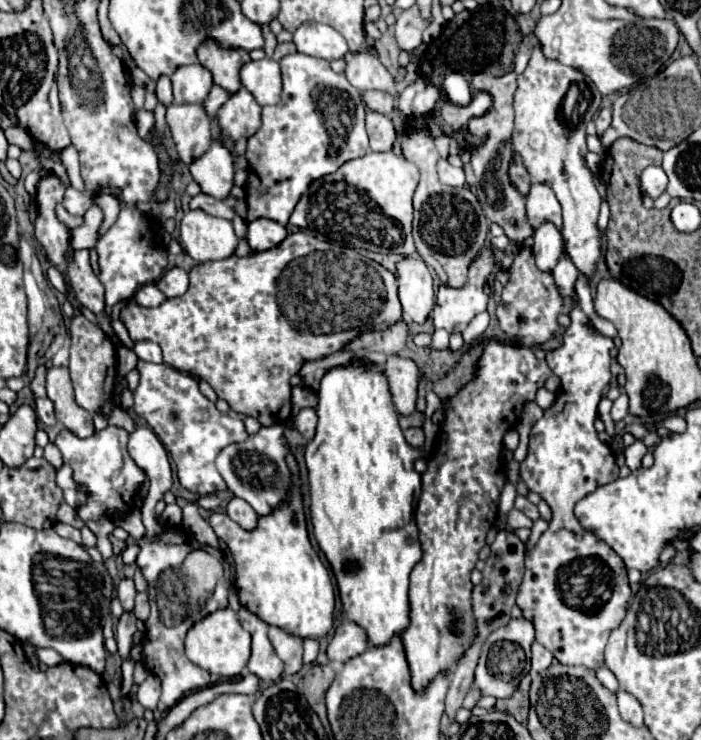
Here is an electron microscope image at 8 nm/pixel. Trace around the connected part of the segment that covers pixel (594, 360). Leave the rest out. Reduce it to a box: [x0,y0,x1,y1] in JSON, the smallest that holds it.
[518,303,630,669]

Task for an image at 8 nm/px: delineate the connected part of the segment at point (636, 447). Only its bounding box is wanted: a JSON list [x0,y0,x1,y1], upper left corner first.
[624,439,646,471]

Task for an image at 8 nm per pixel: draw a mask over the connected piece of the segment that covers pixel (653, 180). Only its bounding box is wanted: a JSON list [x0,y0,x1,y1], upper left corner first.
[642,165,668,199]

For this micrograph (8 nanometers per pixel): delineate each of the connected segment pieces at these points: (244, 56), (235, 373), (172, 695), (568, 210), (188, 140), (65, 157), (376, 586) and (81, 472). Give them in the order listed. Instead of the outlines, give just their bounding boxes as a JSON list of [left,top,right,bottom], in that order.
[[198,39,250,95],[122,233,400,425],[142,609,210,711],[512,43,602,279],[166,105,212,165],[62,145,84,191],[304,361,425,645],[54,425,144,521]]

